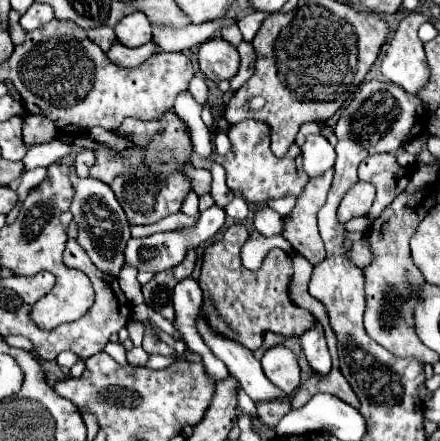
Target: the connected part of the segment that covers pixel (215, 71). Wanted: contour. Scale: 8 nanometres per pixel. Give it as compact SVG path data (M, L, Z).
M212 38L200 46L198 66L202 74L212 82L230 80L238 72L240 56L238 50L224 38Z

